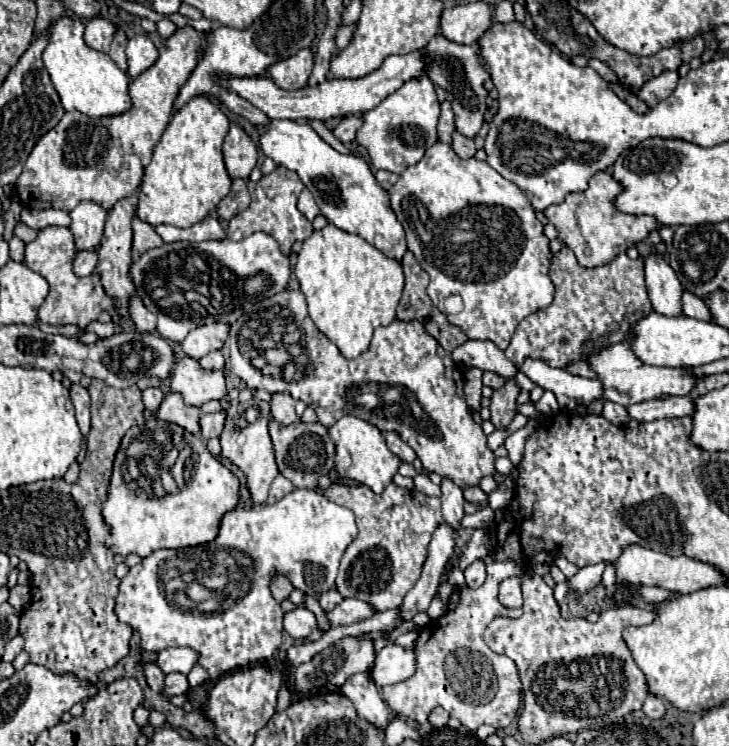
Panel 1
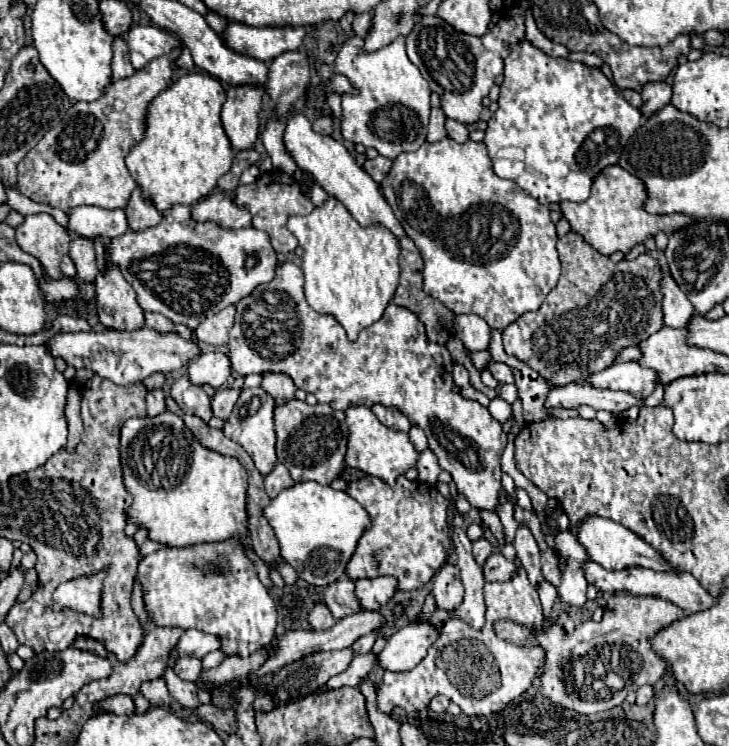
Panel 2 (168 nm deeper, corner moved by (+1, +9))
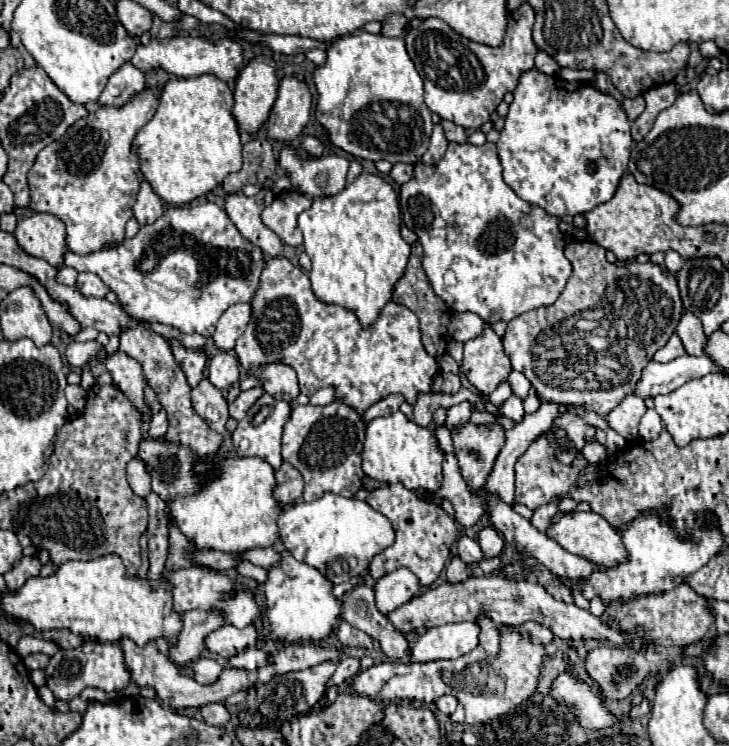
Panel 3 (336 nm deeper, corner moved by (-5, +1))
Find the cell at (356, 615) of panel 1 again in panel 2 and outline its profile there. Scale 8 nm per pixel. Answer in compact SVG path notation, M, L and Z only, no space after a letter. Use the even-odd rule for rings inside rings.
M377 577L377 579L359 579L355 581L357 599L361 599L363 611L379 611L389 603L395 593L393 577Z

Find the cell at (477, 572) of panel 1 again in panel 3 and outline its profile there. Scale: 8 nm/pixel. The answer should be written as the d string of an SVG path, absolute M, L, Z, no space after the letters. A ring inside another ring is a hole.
M483 527L479 533L479 545L485 559L497 557L503 549L503 537L493 527Z

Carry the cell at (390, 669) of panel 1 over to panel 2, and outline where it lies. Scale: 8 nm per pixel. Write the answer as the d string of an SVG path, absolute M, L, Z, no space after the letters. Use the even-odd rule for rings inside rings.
M415 623L405 625L397 633L393 633L379 653L379 663L385 671L401 673L409 671L423 661L429 645L437 639L437 627L431 623Z

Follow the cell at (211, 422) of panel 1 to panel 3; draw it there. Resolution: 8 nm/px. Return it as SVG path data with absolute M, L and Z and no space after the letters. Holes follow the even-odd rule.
M253 387L253 389L249 389L249 391L243 391L243 393L229 405L229 415L235 417L237 421L243 419L245 413L247 413L247 409L249 409L261 395L263 395L263 387Z

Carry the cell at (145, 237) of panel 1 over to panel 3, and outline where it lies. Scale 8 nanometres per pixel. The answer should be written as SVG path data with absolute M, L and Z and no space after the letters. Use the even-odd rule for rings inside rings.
M141 181L139 195L133 205L133 215L139 221L139 225L153 223L155 219L159 219L159 215L163 215L163 211L165 211L165 207L163 207L163 201L159 199L159 195L153 191L153 187L147 181Z

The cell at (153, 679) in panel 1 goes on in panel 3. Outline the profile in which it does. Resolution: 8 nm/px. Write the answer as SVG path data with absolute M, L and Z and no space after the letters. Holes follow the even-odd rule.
M209 703L201 709L201 713L203 713L205 723L213 725L213 727L225 727L231 719L231 715L223 703Z

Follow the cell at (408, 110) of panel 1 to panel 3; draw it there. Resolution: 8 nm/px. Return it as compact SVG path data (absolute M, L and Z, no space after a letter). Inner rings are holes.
M361 29L353 35L339 37L325 53L325 63L315 67L311 79L317 87L315 117L327 129L331 143L355 157L369 161L385 159L389 163L417 163L429 147L433 123L431 111L423 101L423 79L405 51L403 37L373 35Z

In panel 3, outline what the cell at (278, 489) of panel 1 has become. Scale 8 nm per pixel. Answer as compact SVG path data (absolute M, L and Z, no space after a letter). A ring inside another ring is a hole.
M283 461L283 465L275 471L275 477L277 477L275 497L287 507L297 503L301 499L301 491L303 491L303 477L299 475L299 471Z

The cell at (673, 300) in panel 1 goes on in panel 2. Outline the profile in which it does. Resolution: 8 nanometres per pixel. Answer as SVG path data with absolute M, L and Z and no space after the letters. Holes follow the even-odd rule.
M661 271L661 295L663 295L663 319L667 327L685 327L693 315L693 305L685 293L673 283L673 277L667 271Z

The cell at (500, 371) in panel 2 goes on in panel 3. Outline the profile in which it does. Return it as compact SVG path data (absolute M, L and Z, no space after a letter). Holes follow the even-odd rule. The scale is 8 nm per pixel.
M511 371L511 375L509 375L509 385L513 387L513 393L521 399L521 401L525 401L525 397L527 397L527 393L529 393L529 389L531 389L531 383L529 383L529 379L525 377L525 375L519 375L519 371Z

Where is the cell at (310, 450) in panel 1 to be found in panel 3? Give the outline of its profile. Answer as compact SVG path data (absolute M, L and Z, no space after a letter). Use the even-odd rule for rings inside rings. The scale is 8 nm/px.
M341 399L329 405L297 405L283 431L283 459L291 463L305 479L303 499L319 499L325 493L337 493L343 497L355 497L365 477L361 469L361 453L365 439L365 421Z

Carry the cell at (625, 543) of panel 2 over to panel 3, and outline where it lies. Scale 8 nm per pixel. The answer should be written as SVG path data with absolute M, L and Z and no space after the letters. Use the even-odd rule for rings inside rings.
M583 511L563 513L557 521L553 521L547 527L547 537L551 537L555 543L559 543L569 553L581 555L581 557L585 557L597 565L613 567L613 565L625 561L625 557L627 557L627 551L621 543L619 533L597 513L583 513Z

